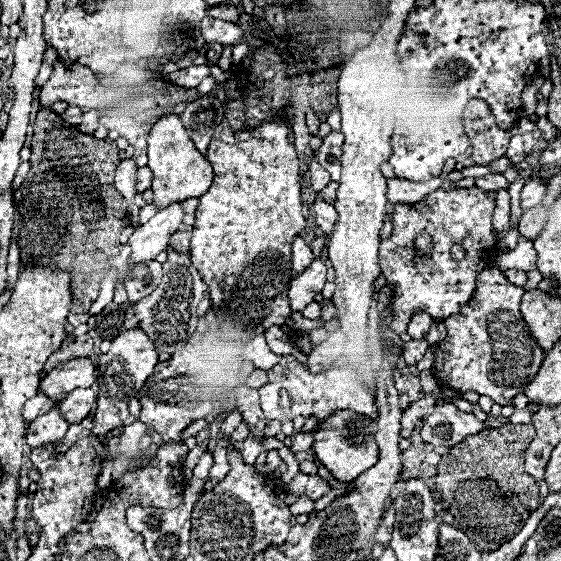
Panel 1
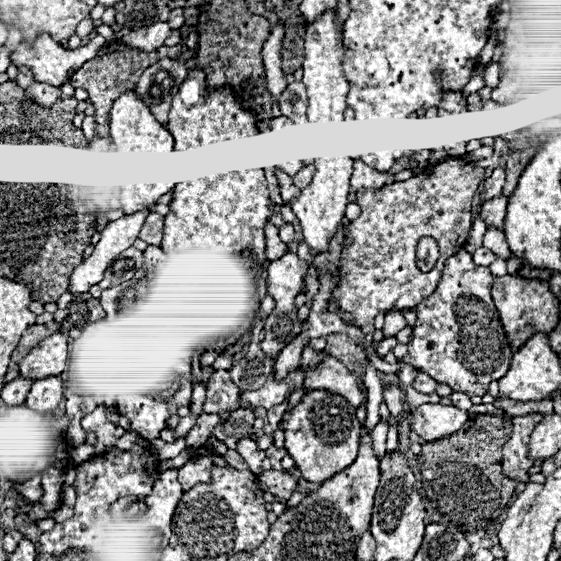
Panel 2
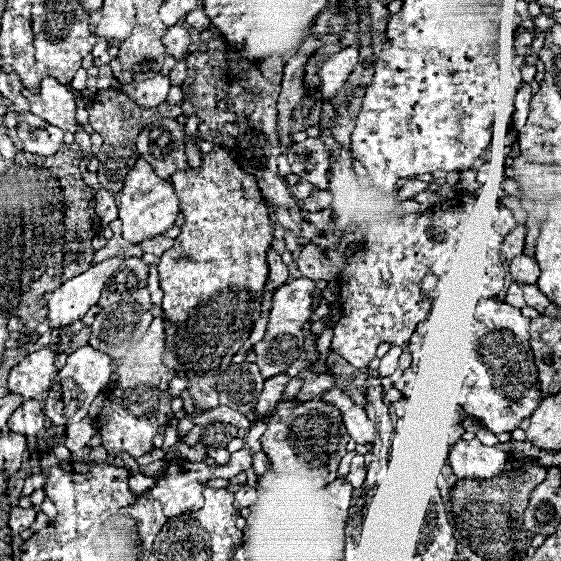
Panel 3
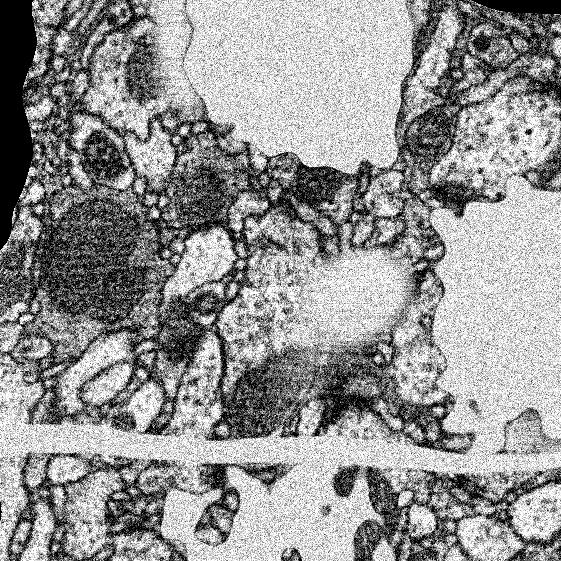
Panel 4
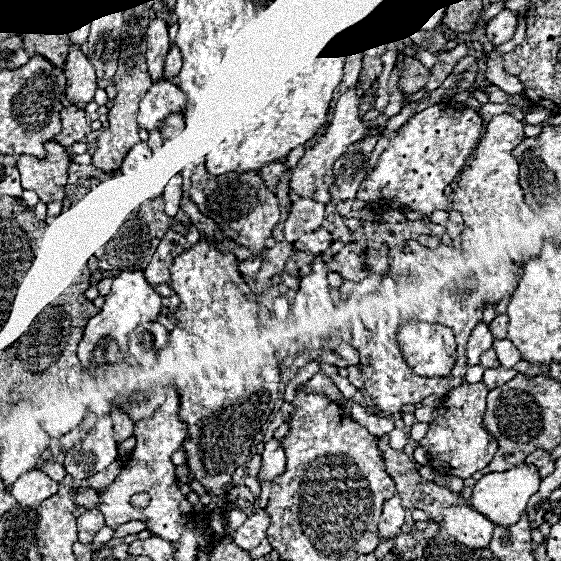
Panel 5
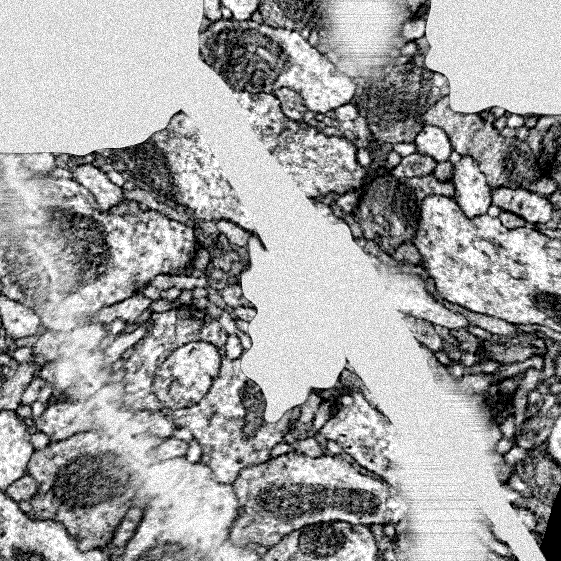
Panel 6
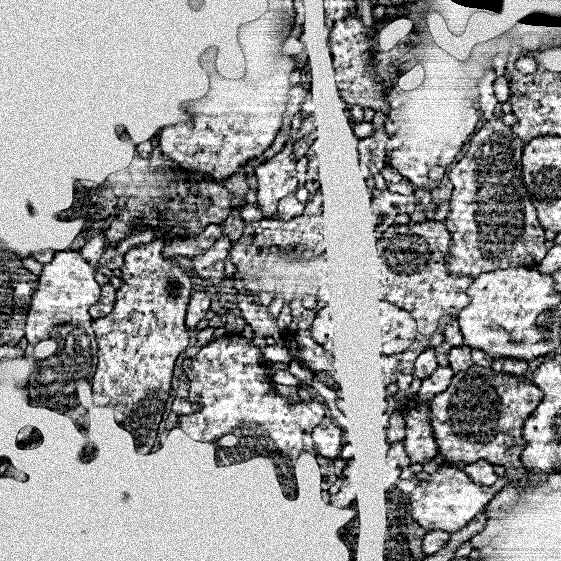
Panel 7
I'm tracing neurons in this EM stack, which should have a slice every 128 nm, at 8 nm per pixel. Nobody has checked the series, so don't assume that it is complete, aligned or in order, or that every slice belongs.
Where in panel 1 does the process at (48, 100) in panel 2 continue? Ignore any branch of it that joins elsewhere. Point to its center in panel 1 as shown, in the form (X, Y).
(90, 121)

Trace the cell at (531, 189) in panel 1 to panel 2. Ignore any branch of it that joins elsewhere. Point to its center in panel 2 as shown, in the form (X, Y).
(493, 188)

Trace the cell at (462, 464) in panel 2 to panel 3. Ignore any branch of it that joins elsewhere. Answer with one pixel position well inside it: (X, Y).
(490, 512)

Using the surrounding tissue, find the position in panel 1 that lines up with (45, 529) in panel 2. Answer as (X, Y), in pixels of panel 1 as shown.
(66, 533)

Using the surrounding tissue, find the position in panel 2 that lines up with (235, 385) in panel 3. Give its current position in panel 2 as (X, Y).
(249, 370)

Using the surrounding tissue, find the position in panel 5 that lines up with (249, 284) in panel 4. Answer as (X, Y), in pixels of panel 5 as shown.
(181, 321)

